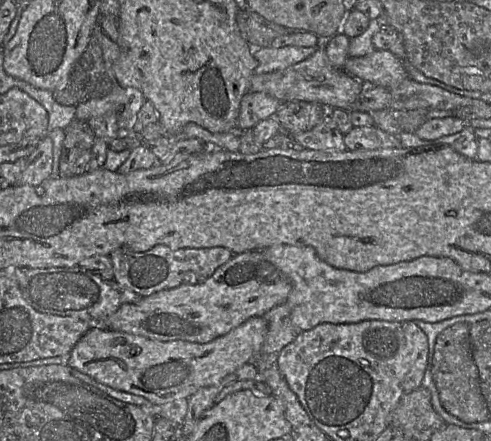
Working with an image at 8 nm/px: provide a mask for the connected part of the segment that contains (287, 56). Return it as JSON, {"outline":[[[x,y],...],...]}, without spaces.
{"outline":[[[286,46],[282,48],[254,48],[253,56],[258,62],[254,73],[256,75],[284,70],[305,60],[317,50],[314,47]]]}

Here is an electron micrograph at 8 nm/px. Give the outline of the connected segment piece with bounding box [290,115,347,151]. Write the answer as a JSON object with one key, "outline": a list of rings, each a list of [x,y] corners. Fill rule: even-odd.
{"outline":[[[327,115],[312,130],[290,135],[294,141],[306,149],[323,151],[345,151],[344,135],[336,122]]]}

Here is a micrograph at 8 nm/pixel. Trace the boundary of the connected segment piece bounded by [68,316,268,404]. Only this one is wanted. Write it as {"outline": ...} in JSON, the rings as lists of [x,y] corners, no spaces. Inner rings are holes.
{"outline":[[[262,316],[252,317],[229,333],[208,343],[159,341],[110,329],[90,328],[70,352],[68,366],[116,390],[142,396],[153,404],[165,404],[188,398],[200,388],[216,385],[226,375],[248,363],[262,347],[267,330],[267,321]]]}

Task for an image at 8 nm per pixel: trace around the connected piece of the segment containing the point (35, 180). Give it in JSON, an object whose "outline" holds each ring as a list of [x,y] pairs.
{"outline":[[[48,135],[42,137],[36,149],[26,158],[26,166],[18,183],[37,186],[49,179],[53,169],[53,142]]]}

